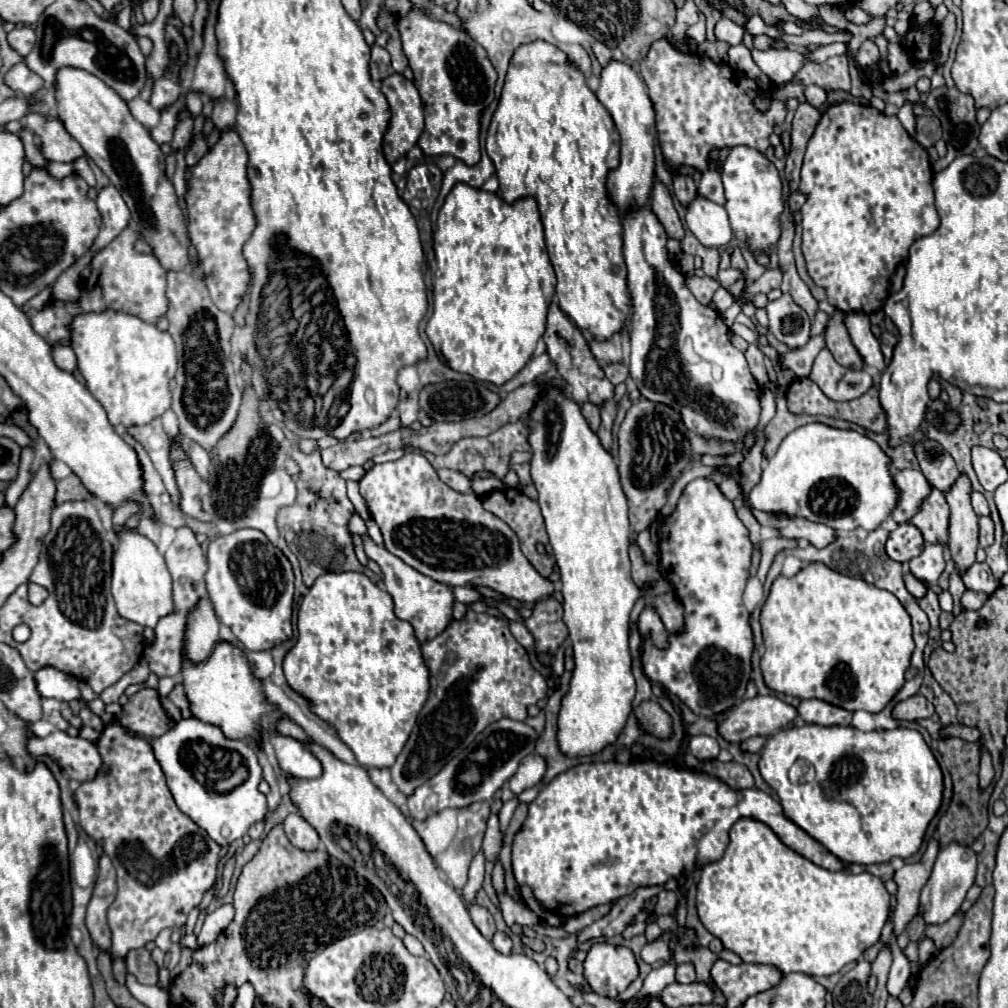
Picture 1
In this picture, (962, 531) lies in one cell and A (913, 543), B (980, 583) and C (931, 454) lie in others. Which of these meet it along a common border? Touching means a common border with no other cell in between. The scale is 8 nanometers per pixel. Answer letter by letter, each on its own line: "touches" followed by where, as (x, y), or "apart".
A: apart
B: touches (968, 567)
C: touches (952, 483)

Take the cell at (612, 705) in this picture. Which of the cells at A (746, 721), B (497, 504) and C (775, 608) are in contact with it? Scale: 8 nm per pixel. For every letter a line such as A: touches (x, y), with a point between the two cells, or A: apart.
A: apart
B: touches (543, 521)
C: apart

